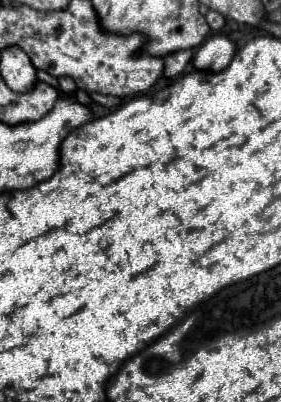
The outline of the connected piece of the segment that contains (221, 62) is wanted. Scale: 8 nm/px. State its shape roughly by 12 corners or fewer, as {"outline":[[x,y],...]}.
{"outline":[[213,34],[197,48],[193,64],[221,72],[233,60],[235,42]]}

